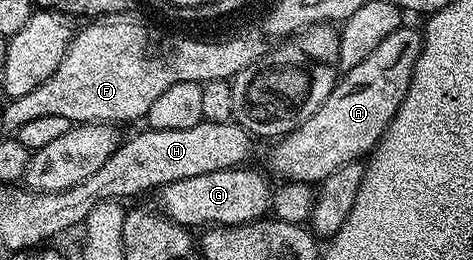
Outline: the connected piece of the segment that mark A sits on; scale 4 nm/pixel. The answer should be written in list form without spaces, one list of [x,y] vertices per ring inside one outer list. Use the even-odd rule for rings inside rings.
[[[401,25],[378,49],[370,53],[354,69],[341,74],[336,87],[326,101],[305,123],[283,136],[272,151],[272,171],[284,181],[294,183],[323,183],[334,169],[363,160],[384,136],[385,129],[398,113],[414,73],[424,40],[421,32]]]

